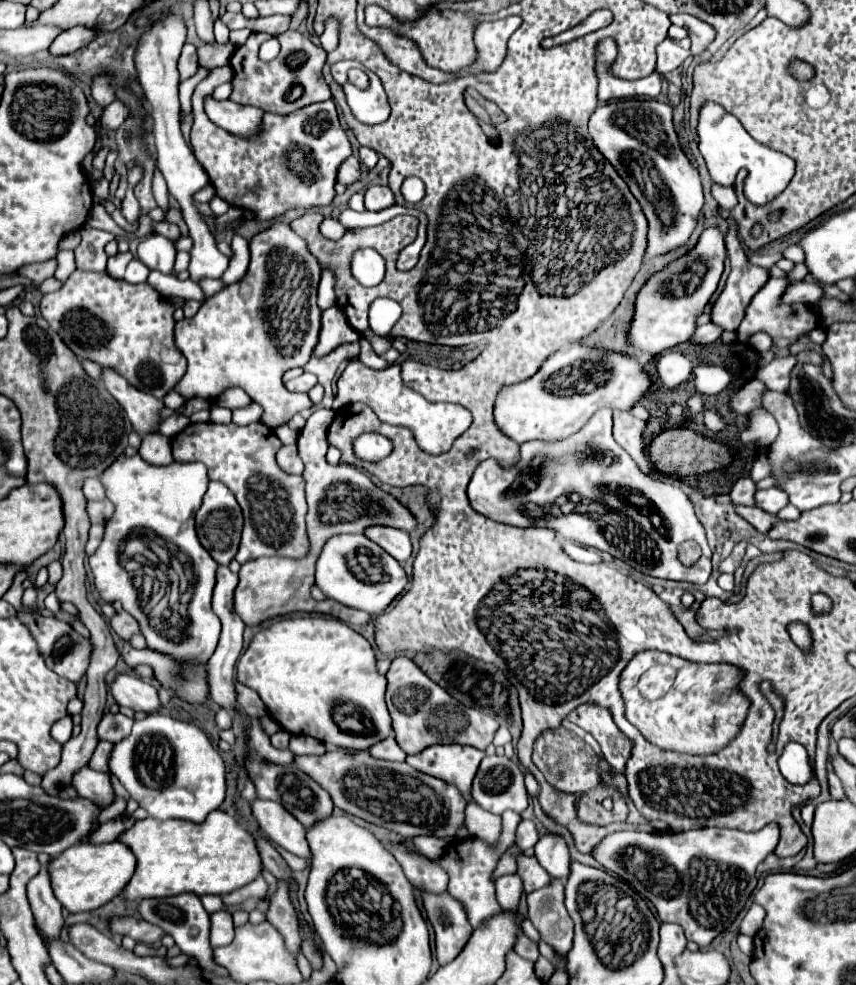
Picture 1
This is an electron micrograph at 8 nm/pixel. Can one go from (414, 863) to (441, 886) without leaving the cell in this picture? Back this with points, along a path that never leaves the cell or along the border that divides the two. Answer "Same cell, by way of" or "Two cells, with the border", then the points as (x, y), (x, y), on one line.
Same cell, by way of (440, 881)

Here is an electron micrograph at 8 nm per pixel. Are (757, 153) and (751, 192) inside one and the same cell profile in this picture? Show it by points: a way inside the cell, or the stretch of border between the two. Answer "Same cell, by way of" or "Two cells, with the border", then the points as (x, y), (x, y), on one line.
Same cell, by way of (768, 159), (752, 191)

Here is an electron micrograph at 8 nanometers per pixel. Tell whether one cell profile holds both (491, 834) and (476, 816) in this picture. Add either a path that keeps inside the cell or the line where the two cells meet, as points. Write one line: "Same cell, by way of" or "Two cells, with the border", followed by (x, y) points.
Same cell, by way of (483, 825)

